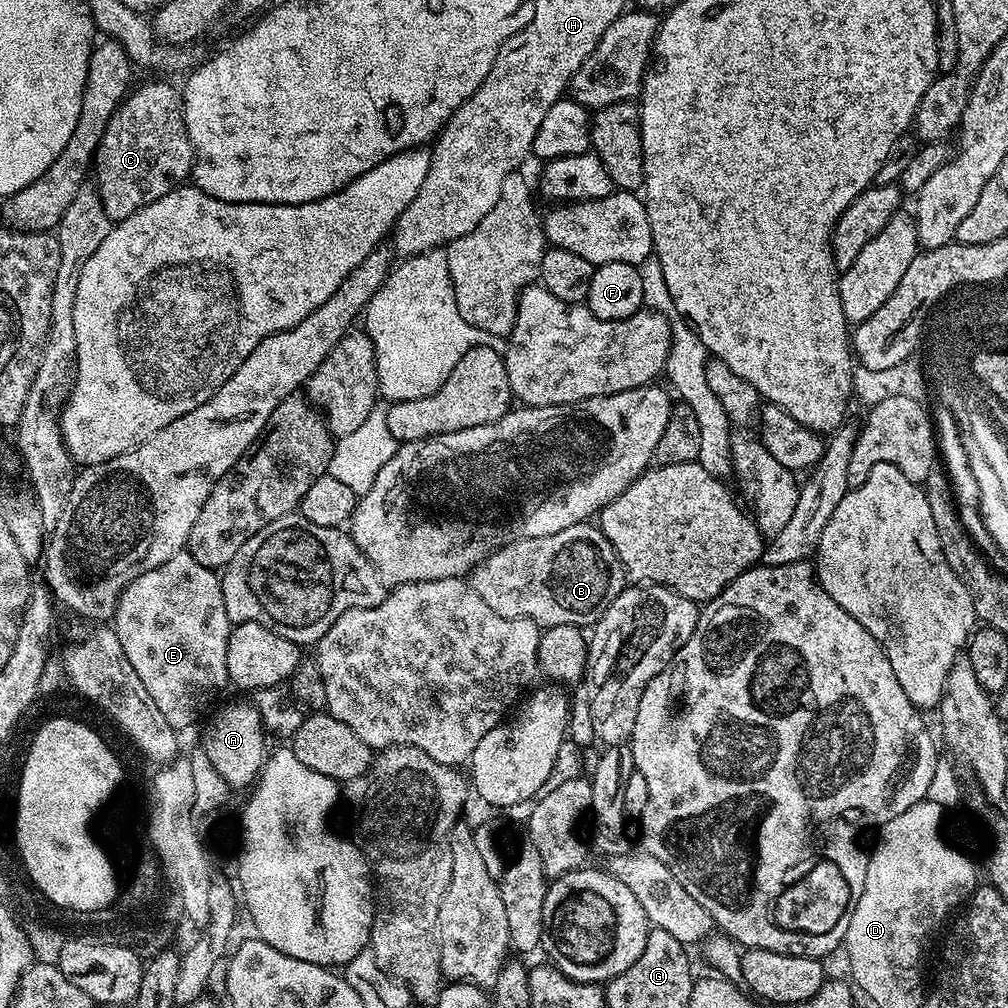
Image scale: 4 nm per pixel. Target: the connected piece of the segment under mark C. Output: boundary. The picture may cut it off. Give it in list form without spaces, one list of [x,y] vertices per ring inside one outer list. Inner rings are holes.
[[[160,80],[138,88],[129,91],[124,97],[124,103],[110,118],[102,134],[102,142],[96,147],[94,187],[102,198],[106,214],[114,222],[130,218],[130,214],[142,210],[142,206],[150,206],[150,202],[170,194],[172,188],[183,185],[189,179],[192,171],[194,157],[184,121],[184,97],[181,89],[177,85],[175,88],[172,84],[163,84]]]

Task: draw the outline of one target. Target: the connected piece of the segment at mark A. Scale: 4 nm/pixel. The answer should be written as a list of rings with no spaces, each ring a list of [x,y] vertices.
[[[246,700],[230,702],[210,716],[211,714],[207,717],[209,720],[204,728],[200,750],[213,763],[214,770],[222,776],[229,789],[251,787],[266,759],[266,751],[264,752],[266,733],[261,716],[256,708]]]

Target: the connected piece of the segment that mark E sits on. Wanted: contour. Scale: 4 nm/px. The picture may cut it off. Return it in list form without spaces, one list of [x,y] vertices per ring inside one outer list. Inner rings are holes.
[[[186,550],[162,562],[162,566],[154,566],[154,570],[138,574],[138,578],[134,578],[134,582],[130,582],[126,590],[122,590],[116,603],[114,629],[124,653],[156,707],[169,726],[177,732],[184,732],[201,715],[202,718],[212,698],[225,685],[229,685],[226,646],[233,627],[226,614],[220,576],[213,569],[202,566],[202,562],[195,560]]]

